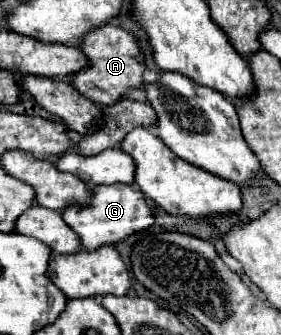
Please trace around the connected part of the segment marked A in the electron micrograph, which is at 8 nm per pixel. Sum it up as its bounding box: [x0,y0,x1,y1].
[68,24,146,106]

